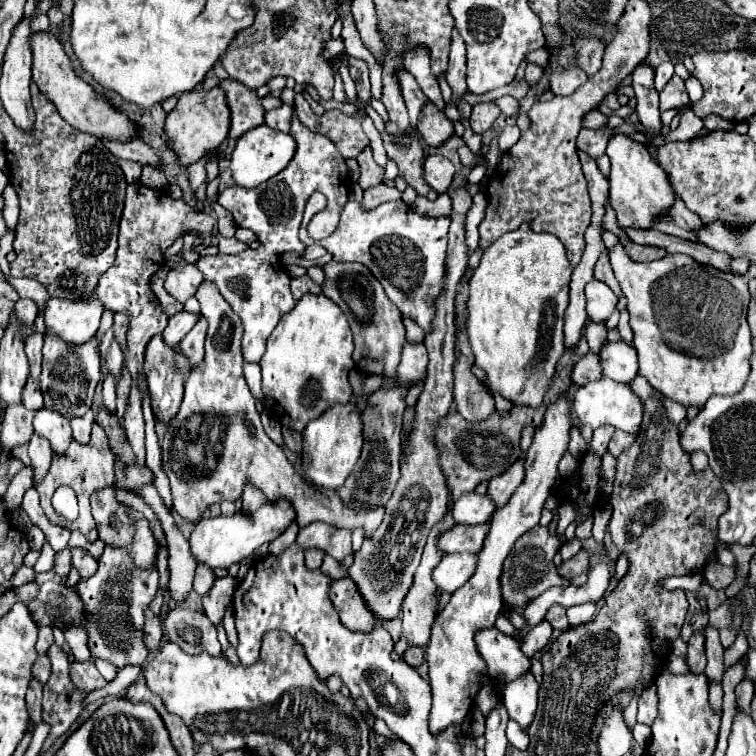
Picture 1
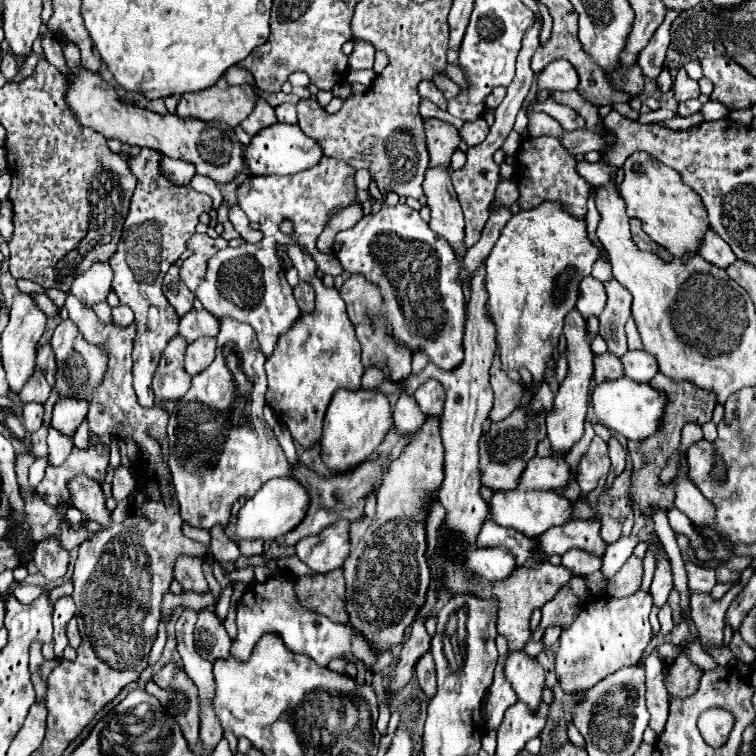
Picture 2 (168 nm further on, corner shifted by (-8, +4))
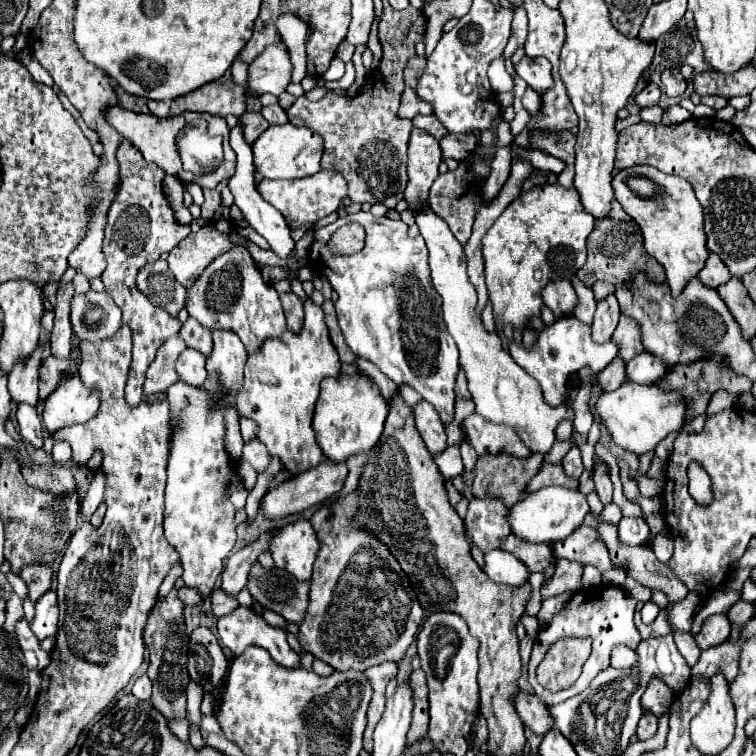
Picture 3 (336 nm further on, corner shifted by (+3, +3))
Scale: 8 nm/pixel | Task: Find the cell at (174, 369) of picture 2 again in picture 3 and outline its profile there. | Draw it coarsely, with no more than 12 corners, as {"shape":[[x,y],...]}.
{"shape":[[179,336],[165,340],[147,370],[145,394],[179,380],[175,360],[185,350]]}

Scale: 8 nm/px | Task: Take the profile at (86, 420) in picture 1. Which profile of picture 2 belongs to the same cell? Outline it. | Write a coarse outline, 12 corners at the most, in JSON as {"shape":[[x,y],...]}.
{"shape":[[86,421],[78,427],[72,441],[80,449],[88,447],[90,433]]}

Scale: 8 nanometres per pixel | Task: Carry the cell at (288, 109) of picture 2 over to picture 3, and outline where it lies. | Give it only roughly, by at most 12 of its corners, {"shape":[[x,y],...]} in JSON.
{"shape":[[279,104],[263,106],[261,114],[269,124],[285,124],[287,114]]}

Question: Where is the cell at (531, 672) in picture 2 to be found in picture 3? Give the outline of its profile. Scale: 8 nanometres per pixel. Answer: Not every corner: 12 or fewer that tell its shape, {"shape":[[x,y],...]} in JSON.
{"shape":[[519,692],[517,714],[543,736],[553,728],[549,708],[535,694]]}

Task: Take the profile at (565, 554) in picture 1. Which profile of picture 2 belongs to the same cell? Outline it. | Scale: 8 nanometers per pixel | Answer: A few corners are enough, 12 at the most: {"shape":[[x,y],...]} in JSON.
{"shape":[[570,549],[561,564],[577,576],[600,570],[602,559]]}

